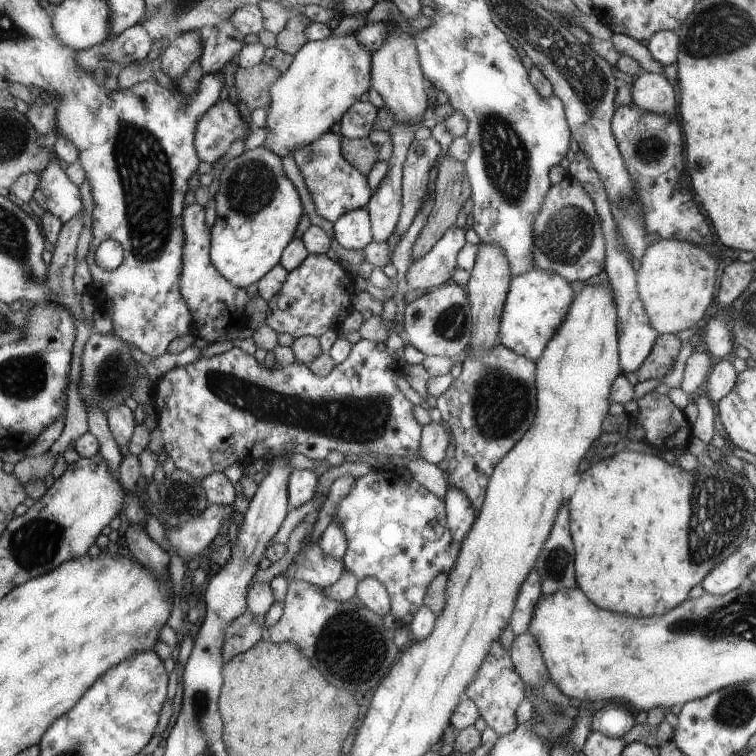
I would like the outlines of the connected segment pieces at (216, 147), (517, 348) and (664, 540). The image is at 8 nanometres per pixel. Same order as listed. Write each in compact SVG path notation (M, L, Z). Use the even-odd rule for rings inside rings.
M218 99L200 117L196 125L193 146L201 162L213 164L235 140L245 140L254 131L252 124L244 124L237 104Z
M534 268L519 276L513 276L504 300L497 343L535 363L552 340L553 334L560 328L561 322L565 320L573 297L567 280L549 270Z
M626 448L591 464L589 468L579 474L575 492L566 502L567 510L569 510L569 530L575 547L577 588L584 591L589 602L606 611L623 613L632 617L648 617L667 612L687 599L689 590L695 584L703 581L707 574L717 564L721 564L729 554L733 554L741 546L741 542L749 540L749 526L753 526L753 499L753 486L747 481L747 477L743 476L742 472L737 472L728 467L724 467L719 472L719 470L699 465L693 471L685 471L681 467L677 468L677 466L667 464L659 456L635 452Z

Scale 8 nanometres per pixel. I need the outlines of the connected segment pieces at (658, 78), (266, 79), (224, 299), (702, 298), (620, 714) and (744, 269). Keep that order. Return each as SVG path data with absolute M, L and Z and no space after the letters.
M643 73L631 83L632 105L645 112L675 117L675 99L672 85L659 73Z
M263 61L251 68L237 67L234 73L234 86L238 100L243 100L249 111L254 108L266 110L271 101L272 85L281 74L280 70L275 70Z
M197 203L189 204L189 206L184 207L182 213L184 228L184 266L180 274L180 294L181 298L188 304L189 310L193 310L193 324L199 326L199 328L197 328L197 334L199 334L198 338L205 340L209 344L223 342L224 340L235 342L235 337L239 330L242 331L244 329L241 324L243 320L243 306L247 304L249 298L245 292L245 287L237 288L237 286L233 286L231 282L227 282L211 264L209 258L210 229L205 225L203 214L204 207L199 206Z
M659 239L647 246L639 261L635 290L649 324L658 334L676 334L693 327L703 318L705 306L709 306L715 290L715 260L687 241Z
M612 704L594 711L589 730L601 732L611 738L621 738L634 725L633 718L627 706L621 705L615 708Z
M741 261L731 262L722 270L717 290L718 306L730 306L730 304L749 286L753 280L753 268L749 263Z

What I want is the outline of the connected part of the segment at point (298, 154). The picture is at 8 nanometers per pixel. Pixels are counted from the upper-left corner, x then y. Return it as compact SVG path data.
M325 132L309 146L301 146L293 152L293 160L299 169L303 182L319 218L335 222L350 210L363 208L371 200L372 192L367 178L353 167L341 154L341 136L338 132Z

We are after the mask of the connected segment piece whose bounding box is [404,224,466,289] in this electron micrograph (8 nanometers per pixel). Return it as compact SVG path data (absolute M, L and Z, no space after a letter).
M454 224L449 226L423 258L415 260L413 266L408 266L404 275L407 289L432 289L450 282L456 268L457 252L465 243L463 228Z

